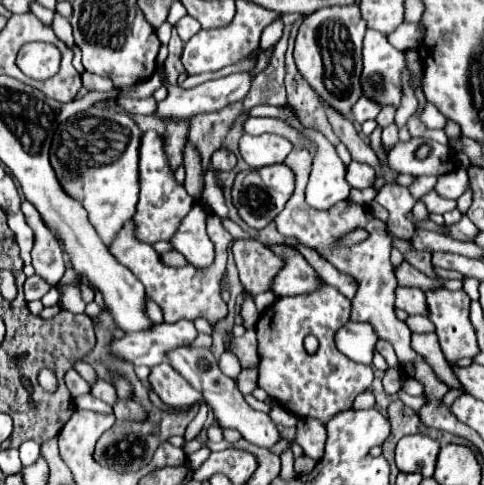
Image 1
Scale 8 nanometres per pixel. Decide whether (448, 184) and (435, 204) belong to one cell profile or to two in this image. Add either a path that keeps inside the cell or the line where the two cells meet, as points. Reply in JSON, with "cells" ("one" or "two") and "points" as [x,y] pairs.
{"cells":"two","points":[[434,190],[437,191],[437,193],[441,197],[456,199]]}

